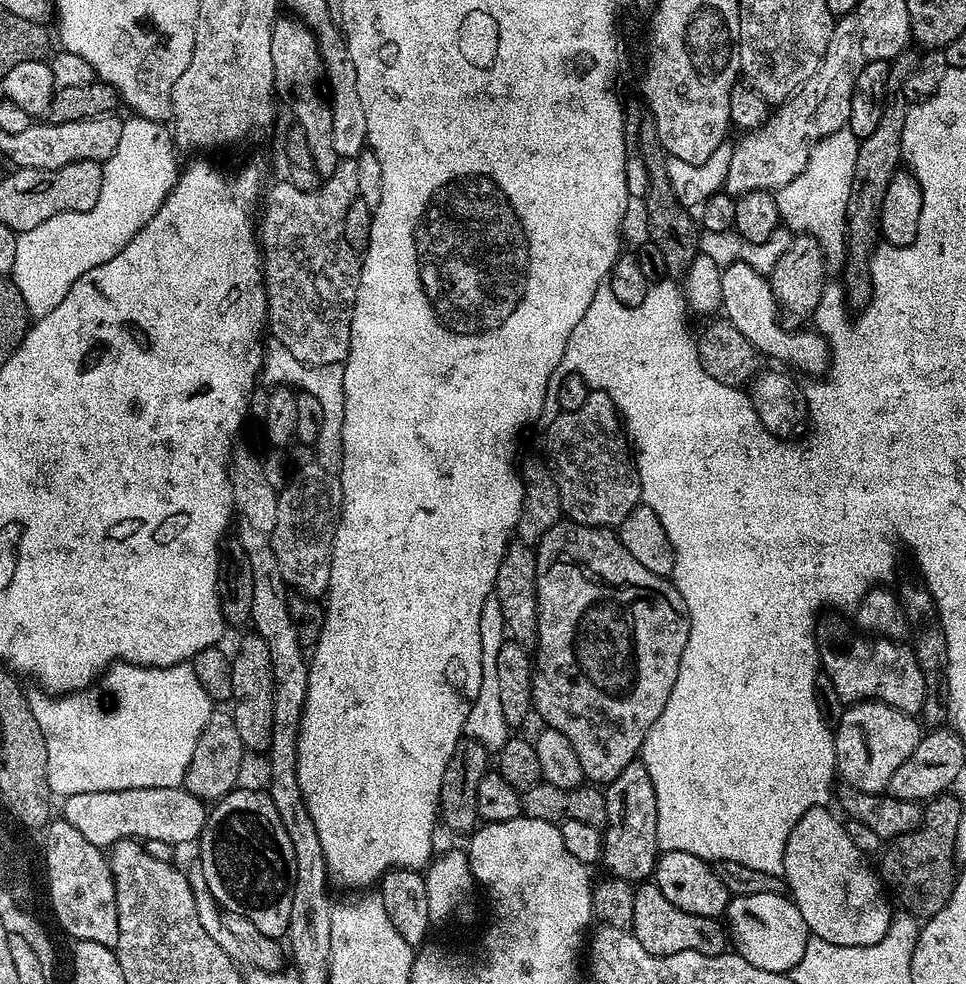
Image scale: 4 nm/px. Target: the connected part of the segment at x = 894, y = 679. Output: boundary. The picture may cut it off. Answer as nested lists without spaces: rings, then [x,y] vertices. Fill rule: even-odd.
[[[821,631],[818,636],[820,649],[820,667],[834,684],[838,698],[842,704],[858,704],[861,700],[880,700],[883,704],[894,706],[894,710],[902,710],[906,714],[916,716],[924,711],[924,699],[926,698],[926,682],[924,671],[918,666],[916,652],[908,649],[904,642],[895,640],[881,640],[869,638],[863,634],[856,636],[835,636],[832,632]]]

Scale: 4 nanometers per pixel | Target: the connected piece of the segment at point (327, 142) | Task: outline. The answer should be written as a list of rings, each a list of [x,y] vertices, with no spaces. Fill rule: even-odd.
[[[291,14],[277,15],[270,30],[270,59],[274,62],[274,92],[281,101],[288,103],[292,111],[291,119],[302,126],[306,143],[314,158],[314,166],[321,178],[334,174],[341,162],[338,150],[334,150],[334,118],[332,105],[316,87],[322,84],[324,63],[316,35],[306,25]]]

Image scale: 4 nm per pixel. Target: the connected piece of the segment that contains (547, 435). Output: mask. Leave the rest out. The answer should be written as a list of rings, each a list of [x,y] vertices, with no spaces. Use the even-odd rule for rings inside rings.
[[[589,391],[586,402],[578,410],[556,414],[544,432],[544,448],[552,463],[561,513],[573,524],[611,529],[620,525],[626,514],[641,503],[640,475],[610,394]]]

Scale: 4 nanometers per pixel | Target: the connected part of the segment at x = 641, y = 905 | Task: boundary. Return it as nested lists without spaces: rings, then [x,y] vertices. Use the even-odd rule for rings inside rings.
[[[654,882],[641,883],[633,896],[634,920],[631,933],[638,938],[642,950],[652,956],[669,956],[683,952],[721,956],[723,952],[729,951],[729,929],[717,917],[686,914],[686,910],[678,910],[678,906],[668,901],[666,894],[662,894],[662,890],[658,890]]]

